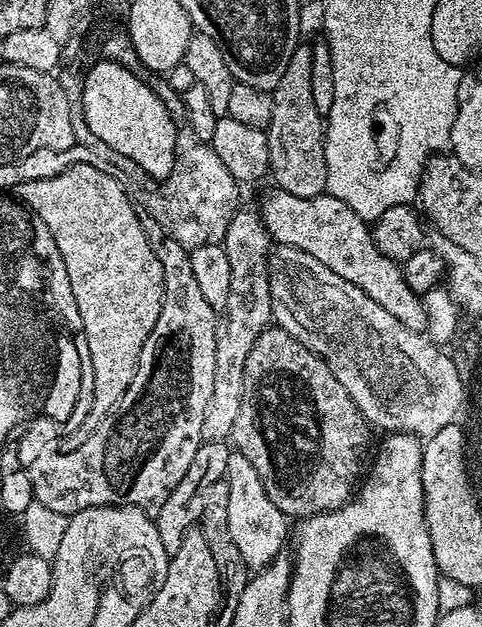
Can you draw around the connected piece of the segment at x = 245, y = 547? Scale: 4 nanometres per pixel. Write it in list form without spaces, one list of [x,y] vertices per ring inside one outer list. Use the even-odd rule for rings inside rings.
[[[233,450],[226,461],[224,480],[230,485],[230,506],[226,508],[226,525],[230,533],[230,541],[240,554],[245,568],[259,569],[269,567],[285,550],[284,542],[290,539],[290,519],[270,501],[270,493],[266,493],[266,485],[262,485],[262,477],[254,470],[254,465],[242,457],[242,453]]]

